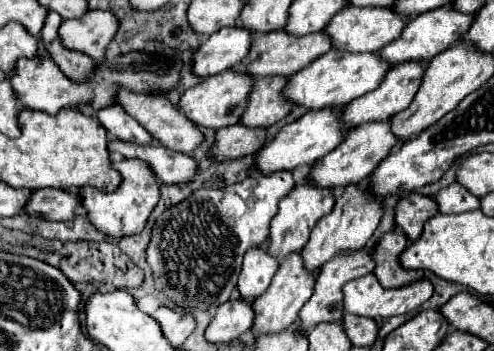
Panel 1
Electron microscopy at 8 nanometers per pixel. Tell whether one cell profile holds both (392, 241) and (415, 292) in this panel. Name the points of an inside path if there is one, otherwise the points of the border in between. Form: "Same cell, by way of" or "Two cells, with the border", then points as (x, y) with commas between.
Two cells, with the border (374, 272), (374, 275), (378, 278), (378, 281), (386, 289), (403, 287), (409, 285), (410, 283), (414, 283), (414, 281), (425, 279)

